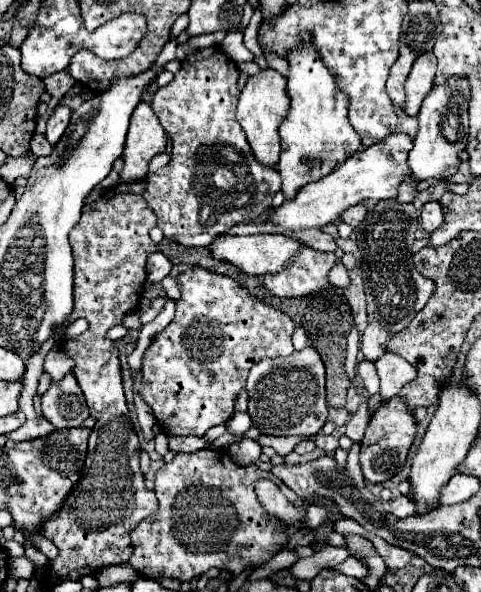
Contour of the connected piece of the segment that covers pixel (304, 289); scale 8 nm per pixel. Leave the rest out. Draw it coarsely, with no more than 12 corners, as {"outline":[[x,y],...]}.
{"outline":[[303,248],[293,268],[265,274],[279,298],[305,298],[331,286],[333,252]]}

